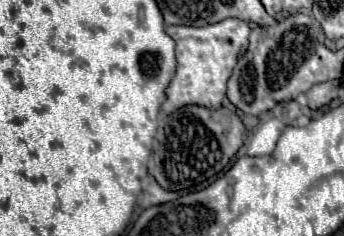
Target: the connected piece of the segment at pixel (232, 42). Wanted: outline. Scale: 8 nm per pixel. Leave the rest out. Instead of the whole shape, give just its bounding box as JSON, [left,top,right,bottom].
[162,19,250,113]

